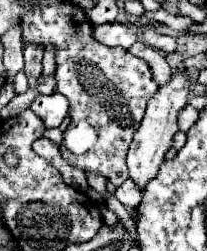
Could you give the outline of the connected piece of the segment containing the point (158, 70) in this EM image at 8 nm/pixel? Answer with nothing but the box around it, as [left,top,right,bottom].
[128,42,174,86]

